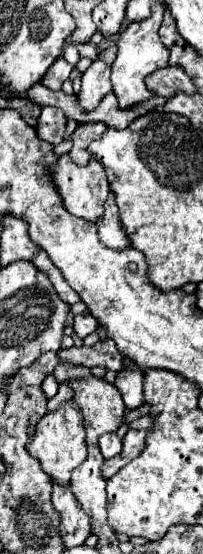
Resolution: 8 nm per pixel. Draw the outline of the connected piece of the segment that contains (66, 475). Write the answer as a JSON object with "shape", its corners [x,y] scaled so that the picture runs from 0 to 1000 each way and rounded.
{"shape":[[[369,722],[310,726],[281,740],[222,744],[192,762],[163,773],[163,783],[143,791],[133,812],[153,823],[172,823],[202,834],[202,845],[291,874],[330,874],[350,863],[350,848],[379,845],[429,827],[429,805],[419,805],[419,769],[409,751],[389,747],[389,733],[369,733]]]}

